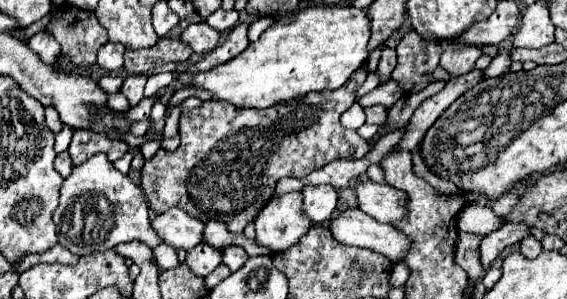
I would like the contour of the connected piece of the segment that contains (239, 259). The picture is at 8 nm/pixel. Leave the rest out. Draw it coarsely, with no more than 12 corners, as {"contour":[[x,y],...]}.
{"contour":[[241,246],[223,248],[223,262],[231,272],[245,264],[247,252]]}

